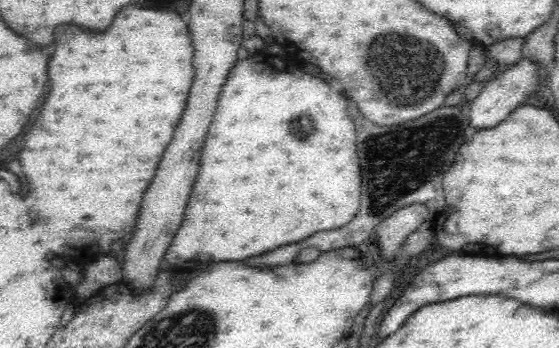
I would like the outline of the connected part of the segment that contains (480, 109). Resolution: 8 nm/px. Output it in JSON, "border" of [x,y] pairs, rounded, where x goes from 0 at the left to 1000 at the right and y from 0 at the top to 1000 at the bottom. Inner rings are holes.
{"border":[[[932,167],[919,190],[902,207],[894,207],[889,221],[873,233],[859,270],[839,293],[839,374],[841,379],[875,371],[896,353],[914,319],[936,302],[943,279],[957,264],[957,239],[961,239],[961,190],[939,167]]]}

